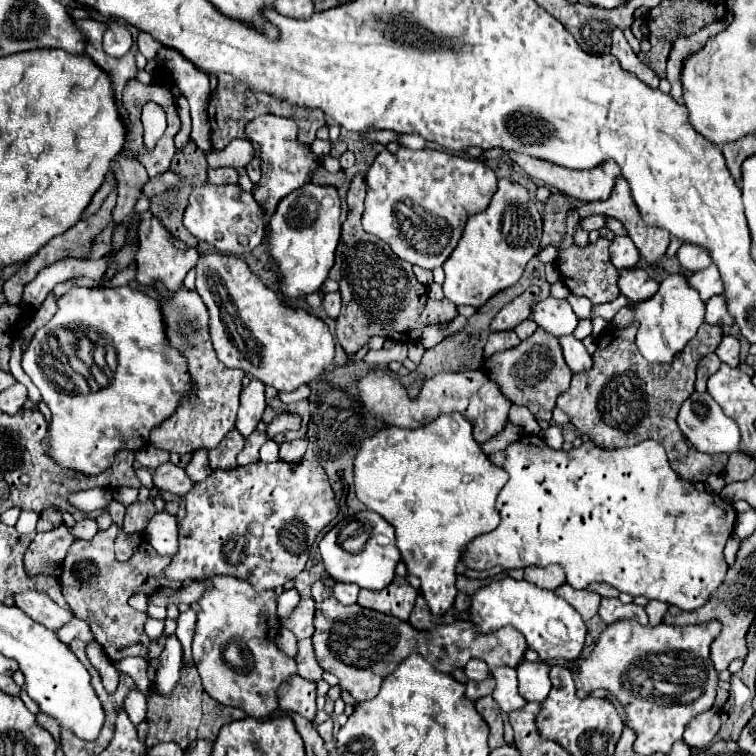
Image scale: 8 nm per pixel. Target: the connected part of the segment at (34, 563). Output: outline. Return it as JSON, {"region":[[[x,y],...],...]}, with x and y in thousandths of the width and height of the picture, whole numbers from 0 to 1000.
{"region":[[[85,693],[71,701],[48,706],[32,735],[32,751],[37,762],[66,759],[71,751],[77,751],[95,717],[98,712]]]}

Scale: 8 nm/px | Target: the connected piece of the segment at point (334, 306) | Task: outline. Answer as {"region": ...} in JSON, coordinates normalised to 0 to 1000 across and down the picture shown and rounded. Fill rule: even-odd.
{"region":[[[442,386],[442,389],[431,389],[429,397],[426,397],[426,405],[429,405],[429,410],[431,410],[431,415],[434,415],[437,421],[447,421],[447,415],[450,415],[450,405],[452,405],[452,399],[450,399],[450,389],[447,389],[447,386]]]}

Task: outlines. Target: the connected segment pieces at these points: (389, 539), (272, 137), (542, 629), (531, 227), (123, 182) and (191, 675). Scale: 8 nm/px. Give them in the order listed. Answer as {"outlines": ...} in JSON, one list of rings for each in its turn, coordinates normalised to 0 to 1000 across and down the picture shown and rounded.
{"outlines":[[[[495,680],[495,704],[492,704],[492,712],[484,717],[484,722],[481,722],[479,730],[474,730],[474,733],[458,730],[447,720],[447,696],[444,696],[444,698],[439,698],[423,714],[423,733],[426,733],[426,743],[429,743],[431,757],[444,770],[468,770],[476,778],[487,778],[487,780],[505,780],[505,778],[511,778],[519,770],[524,746],[529,741],[529,728],[524,725],[521,698],[513,690],[508,690],[508,685],[503,685],[500,680]]],[[[360,151],[344,153],[325,164],[325,183],[344,196],[344,212],[347,212],[347,235],[336,249],[336,262],[360,286],[368,267],[378,257],[384,257],[386,251],[410,241],[423,212],[418,204],[413,204],[410,193],[405,193],[394,185],[394,167],[384,156],[360,153]]],[[[651,767],[640,772],[622,791],[622,823],[632,839],[656,836],[664,828],[680,828],[693,844],[701,860],[709,860],[714,873],[728,870],[749,870],[765,873],[770,862],[770,852],[775,844],[775,825],[765,815],[765,810],[741,788],[728,780],[717,780],[696,767]]],[[[659,238],[659,254],[648,272],[616,291],[611,315],[595,341],[587,347],[587,392],[606,402],[635,407],[648,392],[677,378],[693,360],[693,352],[714,331],[717,288],[698,251],[675,238]]],[[[164,198],[148,212],[148,228],[156,241],[156,267],[148,280],[151,294],[161,294],[164,288],[172,286],[172,294],[180,294],[177,283],[177,270],[185,262],[185,249],[196,238],[193,225],[188,217],[177,209],[177,204],[164,206]]],[[[241,876],[238,899],[225,921],[214,921],[204,910],[198,910],[198,918],[193,921],[193,926],[196,926],[196,942],[193,942],[193,955],[196,955],[193,984],[196,984],[196,989],[201,989],[212,981],[230,981],[241,992],[246,992],[249,984],[262,976],[262,960],[265,960],[265,950],[267,950],[267,939],[265,939],[267,915],[270,915],[267,902],[265,902],[265,894],[262,894],[257,878],[246,878],[246,876]]]]}

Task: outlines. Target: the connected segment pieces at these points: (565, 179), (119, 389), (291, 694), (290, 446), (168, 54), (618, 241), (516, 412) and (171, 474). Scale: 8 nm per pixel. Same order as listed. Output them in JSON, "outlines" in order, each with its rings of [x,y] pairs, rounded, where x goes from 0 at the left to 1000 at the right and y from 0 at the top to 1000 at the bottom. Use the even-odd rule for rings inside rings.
{"outlines":[[[[675,201],[675,209],[677,214],[683,214],[701,235],[709,235],[714,238],[717,243],[728,246],[728,249],[735,249],[738,254],[746,254],[749,259],[757,259],[762,265],[770,265],[770,267],[780,267],[780,265],[802,265],[807,259],[807,251],[815,241],[815,235],[820,233],[820,222],[812,212],[802,212],[799,217],[783,222],[783,225],[751,225],[751,222],[743,222],[738,217],[728,217],[722,212],[712,212],[712,209],[704,209],[704,206],[696,206],[696,204],[683,204],[683,201]]],[[[172,378],[95,381],[77,397],[71,421],[58,434],[48,437],[29,466],[26,481],[69,545],[69,558],[63,566],[66,590],[58,595],[58,601],[82,619],[111,630],[130,630],[146,619],[153,598],[159,595],[180,598],[193,590],[201,566],[222,556],[241,529],[249,526],[257,511],[257,503],[249,492],[249,476],[243,476],[238,463],[222,455],[212,399],[188,384],[175,384]],[[95,426],[119,431],[127,439],[143,444],[156,468],[151,503],[130,519],[114,524],[77,519],[74,511],[58,497],[53,484],[56,450],[61,450],[63,439],[71,434]]],[[[389,892],[368,910],[368,931],[376,942],[396,943],[413,954],[418,947],[418,905]]],[[[386,582],[386,585],[376,585],[370,590],[370,608],[376,611],[397,611],[402,598],[405,598],[405,582]]],[[[214,63],[206,77],[209,90],[225,103],[225,108],[246,127],[251,135],[251,153],[254,153],[254,177],[251,183],[267,201],[278,201],[278,164],[275,164],[275,127],[280,122],[275,99],[267,98],[257,85],[251,85],[243,74],[238,74],[230,65]]],[[[815,312],[807,325],[807,347],[817,357],[833,357],[844,349],[844,331],[831,312]]],[[[693,537],[675,538],[675,558],[683,563],[690,563],[698,574],[714,574],[714,563],[709,561],[709,553]]],[[[220,611],[214,616],[209,616],[204,624],[201,624],[201,635],[204,635],[204,646],[206,648],[220,648],[225,653],[233,653],[233,656],[243,656],[246,651],[254,648],[254,638],[251,632],[246,630],[243,619],[238,616],[230,616],[228,611]]]]}

